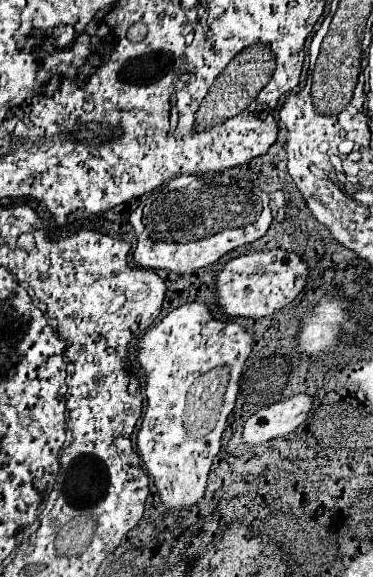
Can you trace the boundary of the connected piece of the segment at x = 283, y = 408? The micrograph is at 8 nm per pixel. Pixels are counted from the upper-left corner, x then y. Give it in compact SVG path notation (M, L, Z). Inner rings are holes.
M294 395L286 401L262 407L254 415L250 415L244 423L244 441L250 447L266 443L276 437L284 437L292 433L308 415L312 407L312 399L308 395Z

